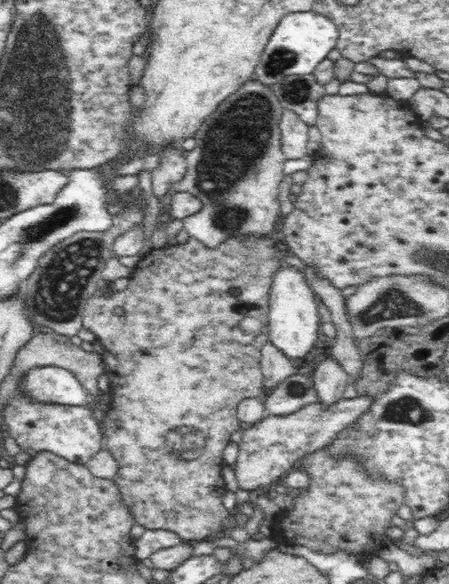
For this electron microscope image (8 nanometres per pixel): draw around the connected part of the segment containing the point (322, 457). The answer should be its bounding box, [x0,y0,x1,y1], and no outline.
[271,448,404,556]

